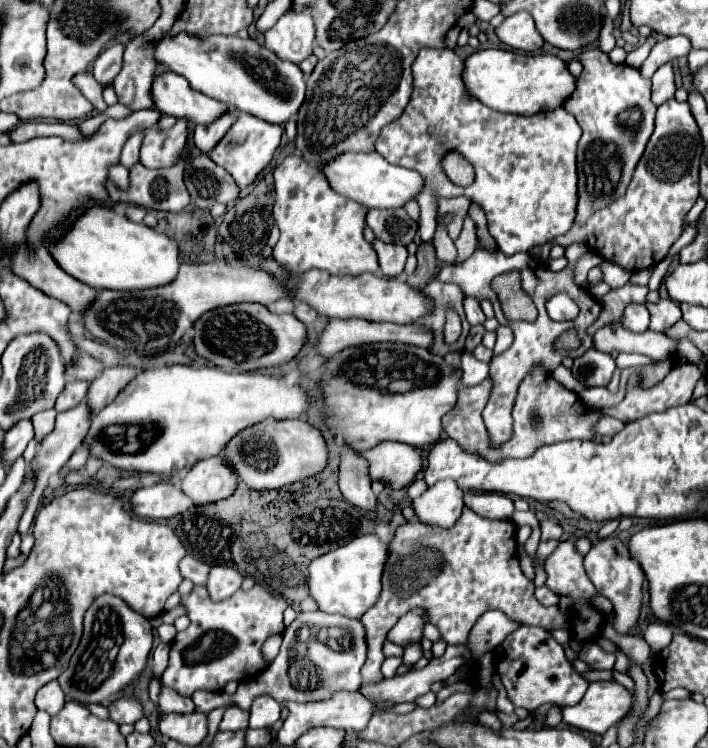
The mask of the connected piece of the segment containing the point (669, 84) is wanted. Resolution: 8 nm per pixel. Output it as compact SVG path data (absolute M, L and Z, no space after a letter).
M667 62L663 64L655 74L653 74L653 104L659 106L675 96L675 76L673 76L673 64Z

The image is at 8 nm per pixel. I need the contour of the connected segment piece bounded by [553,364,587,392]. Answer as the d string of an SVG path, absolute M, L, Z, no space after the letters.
M561 364L559 368L555 368L553 376L555 376L555 380L559 380L565 388L569 388L569 390L573 390L573 392L581 392L581 390L585 390L585 388L587 388L585 384L579 384L579 380L575 380L575 378L573 378L573 374L571 374L571 370L569 370L569 368L565 368L563 364Z

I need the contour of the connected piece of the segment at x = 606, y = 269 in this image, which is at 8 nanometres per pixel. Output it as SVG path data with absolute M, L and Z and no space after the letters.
M609 261L603 262L600 268L603 272L603 281L607 283L611 289L618 289L624 286L629 281L632 274L632 272Z

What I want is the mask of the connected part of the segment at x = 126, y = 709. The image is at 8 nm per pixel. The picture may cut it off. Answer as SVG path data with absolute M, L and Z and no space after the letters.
M121 696L121 698L113 700L107 706L107 710L109 710L111 720L117 724L135 724L139 718L145 716L143 704L135 696L129 696L129 698Z

